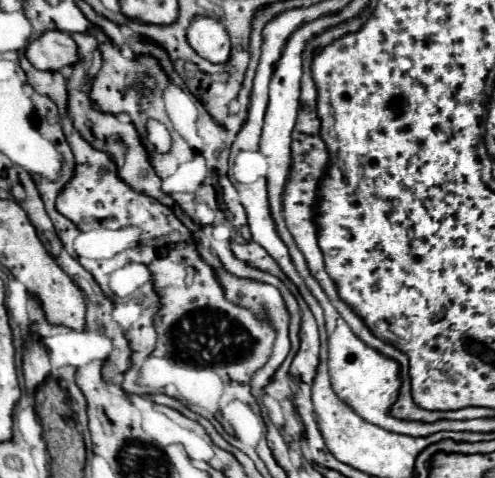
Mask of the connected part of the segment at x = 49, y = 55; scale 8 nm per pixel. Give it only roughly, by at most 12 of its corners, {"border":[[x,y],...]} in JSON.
{"border":[[64,31],[42,33],[26,47],[42,71],[70,67],[76,43]]}

